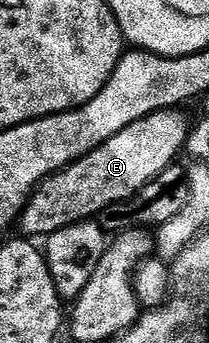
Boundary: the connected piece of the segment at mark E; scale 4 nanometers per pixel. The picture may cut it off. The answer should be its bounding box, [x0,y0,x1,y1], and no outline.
[18,108,190,239]

